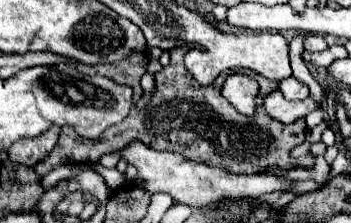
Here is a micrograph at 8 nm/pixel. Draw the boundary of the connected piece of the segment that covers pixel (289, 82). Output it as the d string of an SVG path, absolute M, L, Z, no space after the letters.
M287 77L279 83L279 91L283 93L285 99L289 101L303 101L309 97L309 87L301 81L297 81L295 77Z

